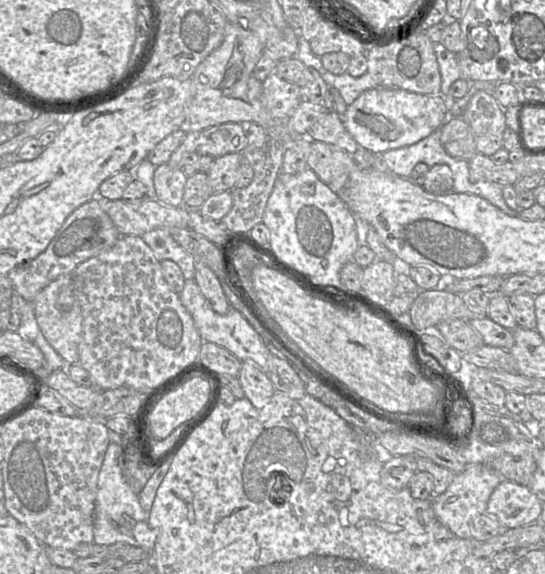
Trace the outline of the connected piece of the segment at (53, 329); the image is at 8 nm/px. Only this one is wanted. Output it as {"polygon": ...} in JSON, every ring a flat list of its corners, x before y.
{"polygon":[[72,273,65,274,42,289,33,302,38,326,48,343,63,358,66,365,78,364,79,344,82,340,80,304,73,295]]}

